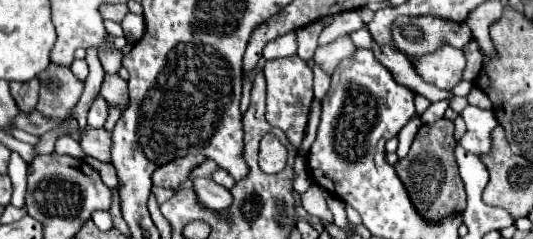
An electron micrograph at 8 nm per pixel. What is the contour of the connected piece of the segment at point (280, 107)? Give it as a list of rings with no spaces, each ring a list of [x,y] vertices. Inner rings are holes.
[[[292,55],[292,57],[266,61],[264,75],[266,75],[266,83],[268,83],[266,119],[272,127],[280,127],[288,135],[288,139],[294,147],[300,147],[304,129],[306,129],[306,121],[308,121],[310,103],[314,97],[312,95],[312,69],[298,55]]]

